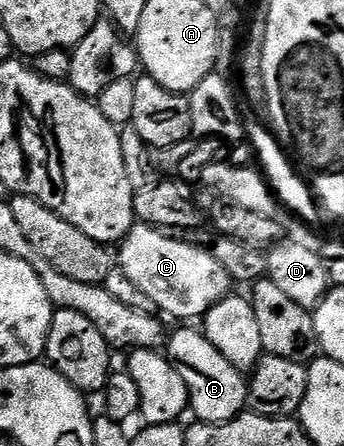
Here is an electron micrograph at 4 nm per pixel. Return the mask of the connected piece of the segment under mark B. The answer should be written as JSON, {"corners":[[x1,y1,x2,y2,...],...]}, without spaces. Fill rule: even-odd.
{"corners":[[182,325,178,332,171,334,164,343,164,354,169,359,170,364,176,369,176,373,180,373,180,377,184,377,184,385,188,385,188,393,190,394,189,410,194,411,193,418,200,423,227,423,232,421,238,415,243,414,248,407,248,379,243,372,236,369,236,365,232,365,232,361,221,355,220,349,216,349,216,345,212,345,212,341,208,341,208,337,201,330,195,329,193,326]]}

